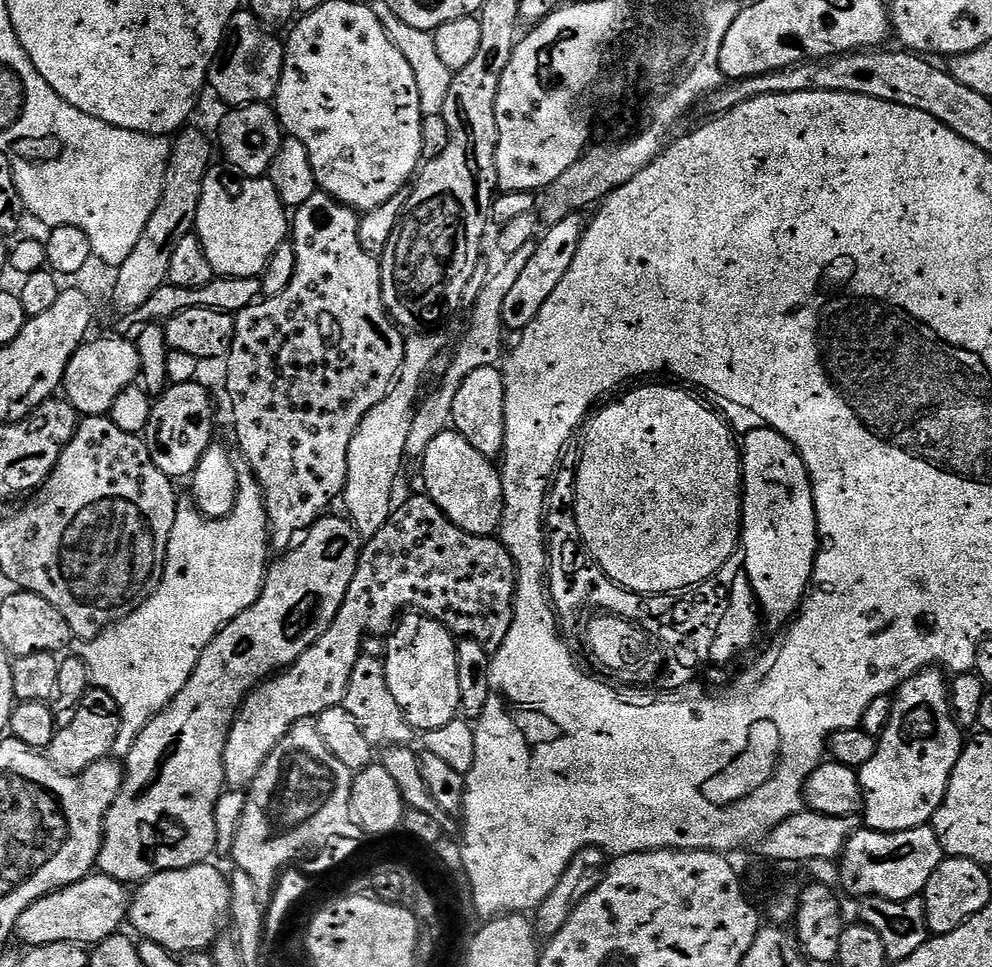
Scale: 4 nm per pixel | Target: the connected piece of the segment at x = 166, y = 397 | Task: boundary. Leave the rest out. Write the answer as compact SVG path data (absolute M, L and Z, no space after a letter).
M200 382L174 384L155 397L150 422L144 427L142 439L148 445L150 458L154 458L154 466L158 466L162 474L188 478L196 471L202 454L213 447L212 431L215 428L216 412L212 409L212 396Z

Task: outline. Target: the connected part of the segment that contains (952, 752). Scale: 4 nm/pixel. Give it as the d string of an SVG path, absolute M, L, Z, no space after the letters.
M925 670L900 685L892 700L890 722L877 739L874 758L870 758L866 766L858 769L860 785L864 791L863 823L875 832L901 832L925 827L946 798L952 771L965 743L965 733L952 716L950 684L943 671Z

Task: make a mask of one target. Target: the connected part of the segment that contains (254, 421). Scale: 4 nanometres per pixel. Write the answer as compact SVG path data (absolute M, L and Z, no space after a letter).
M319 190L314 198L302 202L300 208L295 209L290 220L290 243L294 246L294 278L290 278L290 286L282 290L277 296L264 296L259 302L246 306L241 312L235 313L236 329L234 342L228 351L228 400L232 403L232 424L236 427L236 440L240 443L240 452L249 471L256 475L260 489L264 495L264 509L268 515L268 531L270 544L273 549L288 550L293 547L294 541L301 534L307 533L314 521L329 511L328 508L336 499L345 495L344 487L348 481L348 455L350 442L366 414L396 383L400 367L404 361L405 333L401 331L395 320L388 315L382 298L382 278L380 277L380 262L366 250L362 250L362 242L358 242L358 226L360 216L355 208L348 208L338 203L333 196L327 196Z

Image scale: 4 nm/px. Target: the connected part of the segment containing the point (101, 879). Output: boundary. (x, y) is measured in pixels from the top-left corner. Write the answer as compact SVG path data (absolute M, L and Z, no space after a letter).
M89 874L70 886L52 892L49 896L38 898L29 908L22 910L16 923L15 939L20 939L28 948L46 946L50 942L74 942L85 946L101 944L103 940L109 940L110 937L117 935L123 929L120 927L128 920L130 892L124 888L127 887L114 876Z

